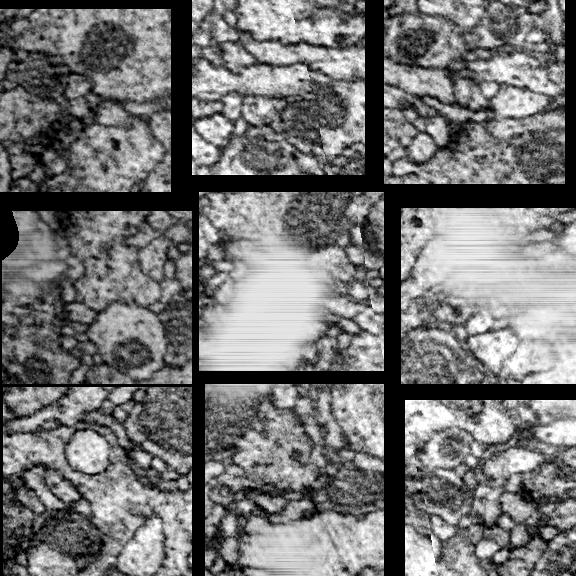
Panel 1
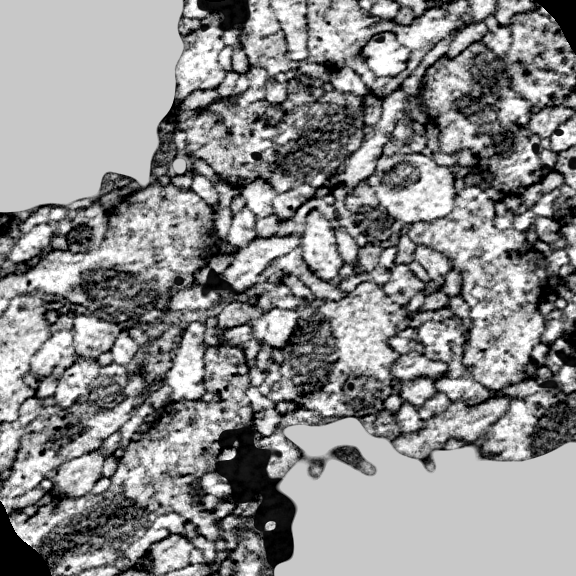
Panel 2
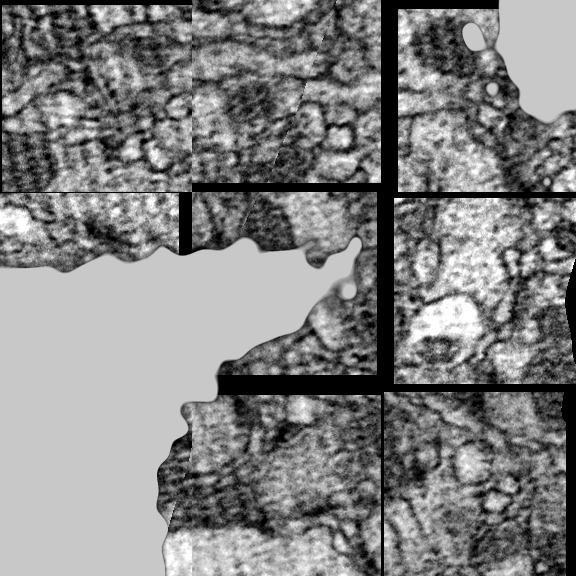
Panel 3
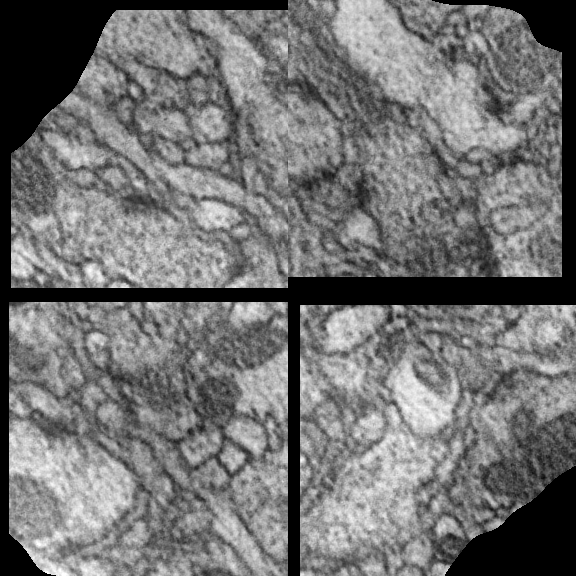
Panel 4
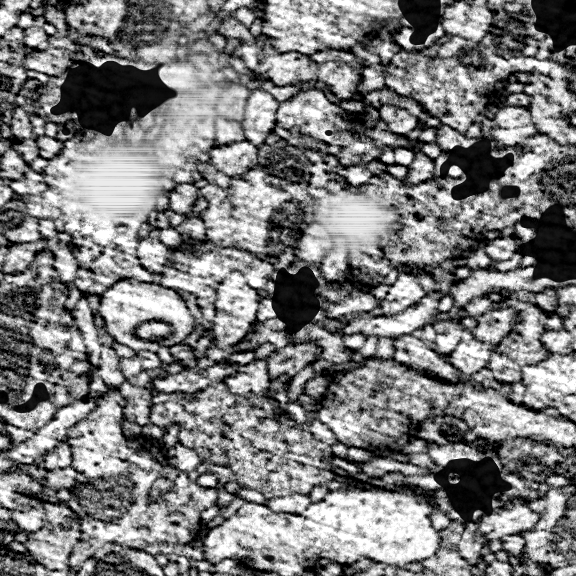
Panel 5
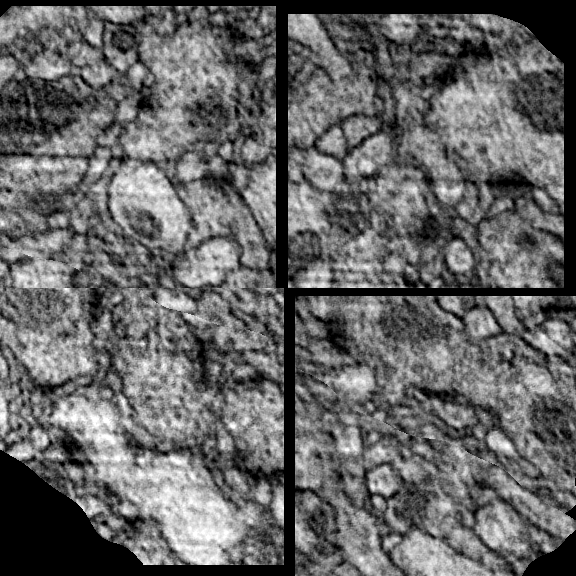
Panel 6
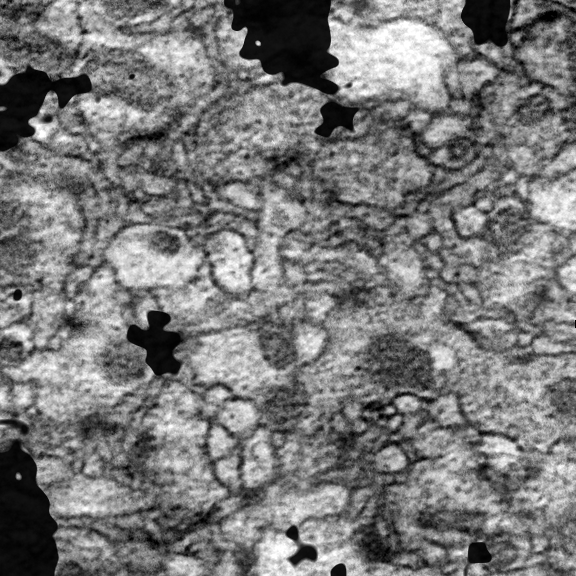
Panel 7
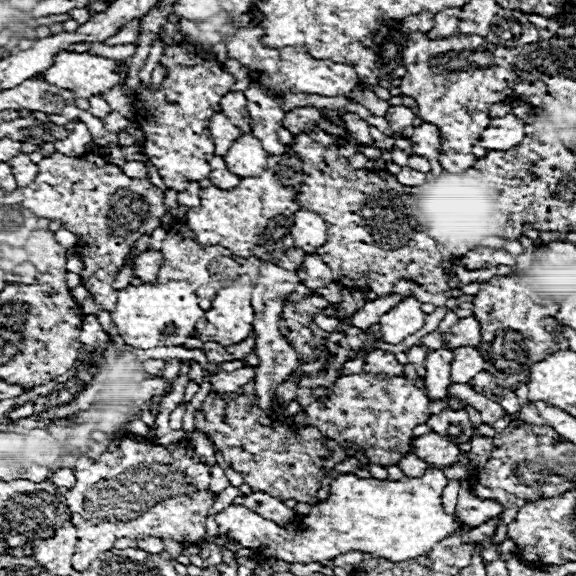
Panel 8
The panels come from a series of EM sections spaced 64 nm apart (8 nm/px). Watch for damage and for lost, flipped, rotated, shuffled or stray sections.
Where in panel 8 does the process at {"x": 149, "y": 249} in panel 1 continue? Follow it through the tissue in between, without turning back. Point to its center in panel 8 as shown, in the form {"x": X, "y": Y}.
{"x": 147, "y": 265}

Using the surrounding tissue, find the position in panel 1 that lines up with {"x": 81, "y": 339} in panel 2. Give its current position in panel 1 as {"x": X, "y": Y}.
{"x": 506, "y": 355}

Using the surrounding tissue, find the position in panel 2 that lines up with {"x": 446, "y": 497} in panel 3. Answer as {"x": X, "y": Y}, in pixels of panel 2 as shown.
{"x": 344, "y": 38}

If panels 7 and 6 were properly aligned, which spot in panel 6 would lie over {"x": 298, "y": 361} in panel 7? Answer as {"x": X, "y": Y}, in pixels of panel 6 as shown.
{"x": 324, "y": 254}

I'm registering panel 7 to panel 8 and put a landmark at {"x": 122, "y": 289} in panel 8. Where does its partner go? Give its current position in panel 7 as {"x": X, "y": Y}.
{"x": 121, "y": 282}

